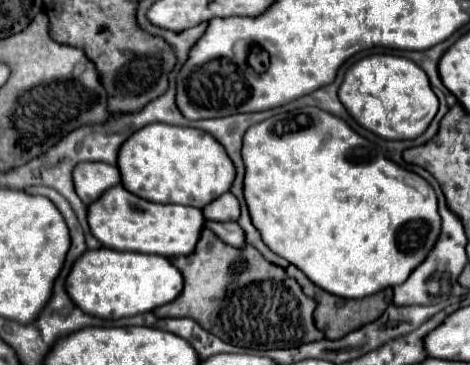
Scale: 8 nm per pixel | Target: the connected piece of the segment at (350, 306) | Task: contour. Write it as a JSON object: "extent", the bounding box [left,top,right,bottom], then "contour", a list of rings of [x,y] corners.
{"extent":[297,277,387,339],"contour":[[[307,277],[297,279],[297,283],[309,297],[317,301],[315,325],[319,331],[325,333],[327,339],[341,339],[343,335],[375,321],[387,309],[383,293],[367,299],[341,299],[337,295],[325,293]]]}

